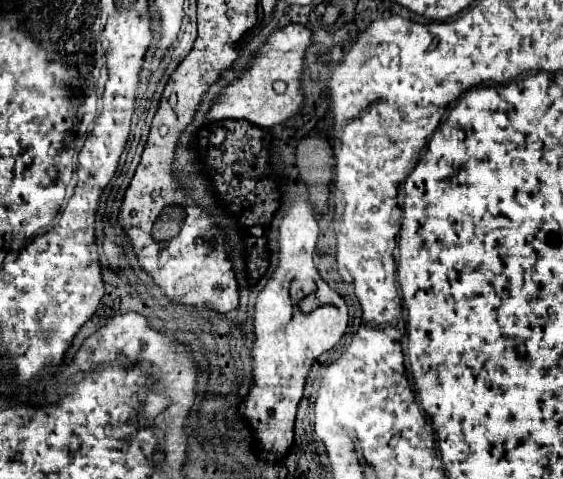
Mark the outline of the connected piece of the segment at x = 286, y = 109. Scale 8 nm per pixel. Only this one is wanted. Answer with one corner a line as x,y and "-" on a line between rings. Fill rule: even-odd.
285,25
281,29
271,31
267,35
267,41
257,51
253,63
243,71
243,75
221,89
217,99
211,103
211,109
207,111
205,119
207,121
245,119
257,127
269,129
295,115
303,103
299,77
301,77
301,61
309,41
311,41
311,31
303,25
-
277,79
287,83
287,91
283,95
273,91
273,83

